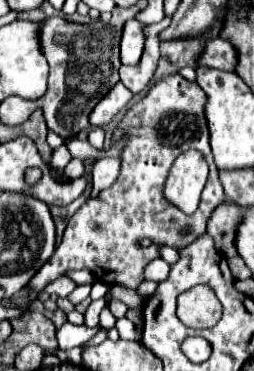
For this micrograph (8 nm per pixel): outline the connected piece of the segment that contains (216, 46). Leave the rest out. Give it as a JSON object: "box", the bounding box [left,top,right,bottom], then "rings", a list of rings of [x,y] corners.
{"box":[199,38,237,72],"rings":[[[215,38],[207,44],[205,54],[201,56],[199,64],[209,66],[209,68],[217,68],[217,70],[227,70],[227,72],[235,72],[237,68],[237,48],[229,42],[229,40],[221,40]]]}

